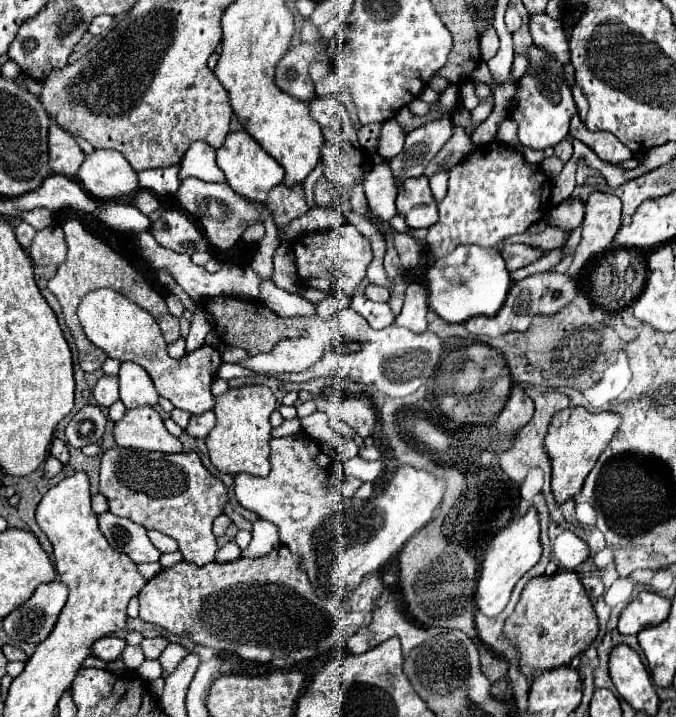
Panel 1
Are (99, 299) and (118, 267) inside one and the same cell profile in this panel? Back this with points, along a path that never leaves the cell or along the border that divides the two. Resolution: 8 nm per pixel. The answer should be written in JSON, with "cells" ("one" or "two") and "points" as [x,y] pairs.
{"cells":"two","points":[[88,337],[76,315],[77,307],[88,292],[100,288],[111,288],[141,307]]}

